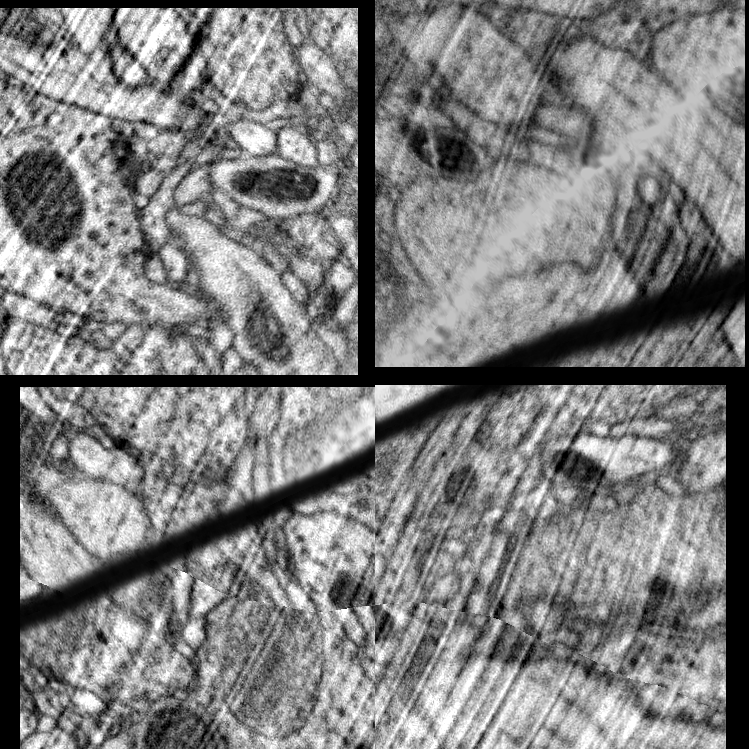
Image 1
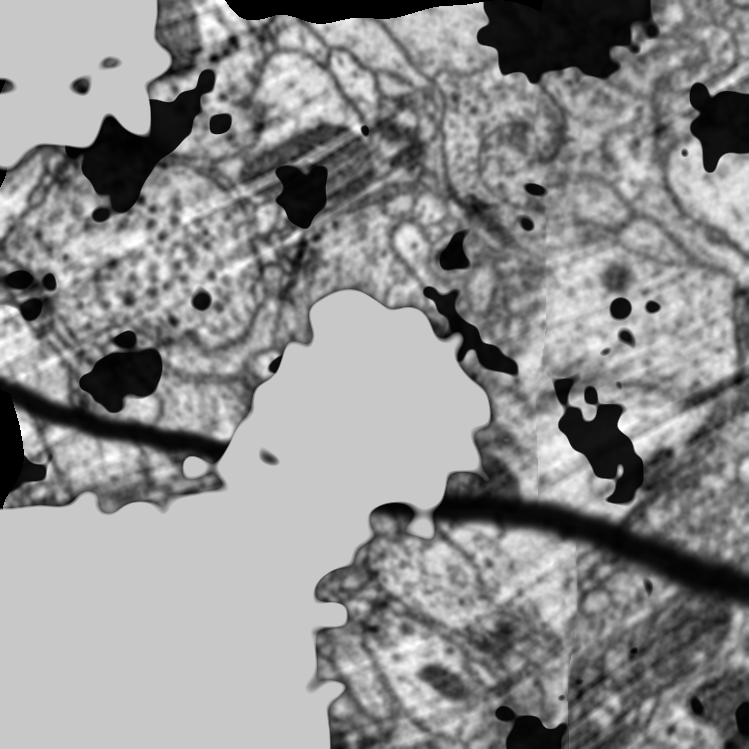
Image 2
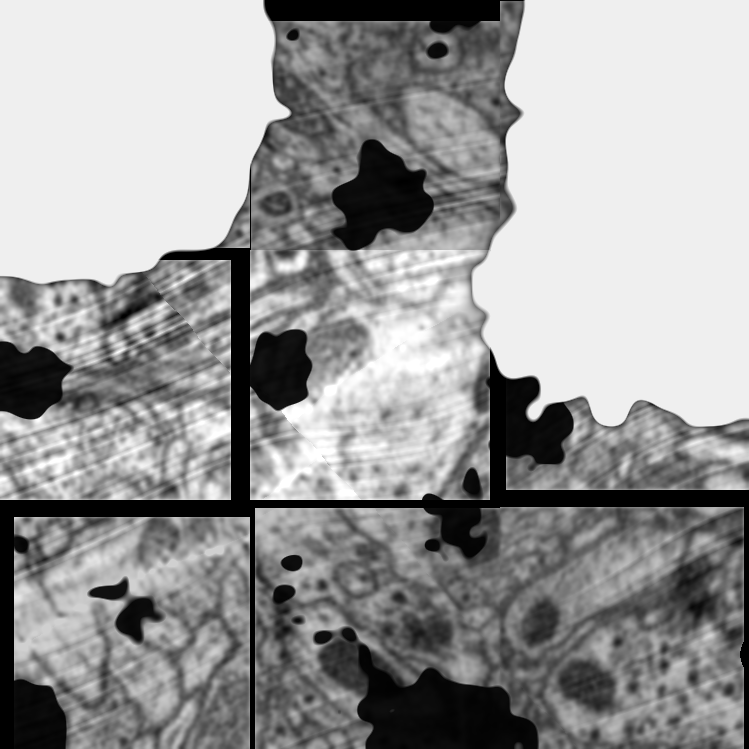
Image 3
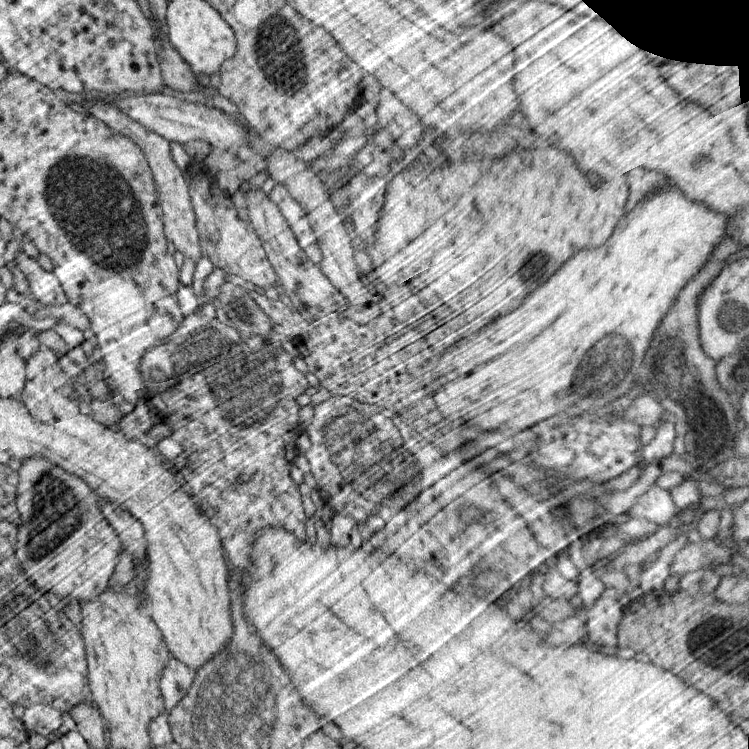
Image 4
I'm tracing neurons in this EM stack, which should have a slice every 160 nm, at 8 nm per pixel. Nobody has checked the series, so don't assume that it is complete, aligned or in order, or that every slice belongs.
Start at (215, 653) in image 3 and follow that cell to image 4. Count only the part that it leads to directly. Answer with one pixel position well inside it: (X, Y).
(174, 683)

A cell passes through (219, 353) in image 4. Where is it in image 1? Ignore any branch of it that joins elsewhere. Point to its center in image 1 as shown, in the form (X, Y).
(184, 405)

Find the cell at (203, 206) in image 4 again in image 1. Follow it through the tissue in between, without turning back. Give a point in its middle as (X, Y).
(273, 187)

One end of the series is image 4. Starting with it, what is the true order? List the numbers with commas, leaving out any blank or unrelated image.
4, 1, 3, 2

